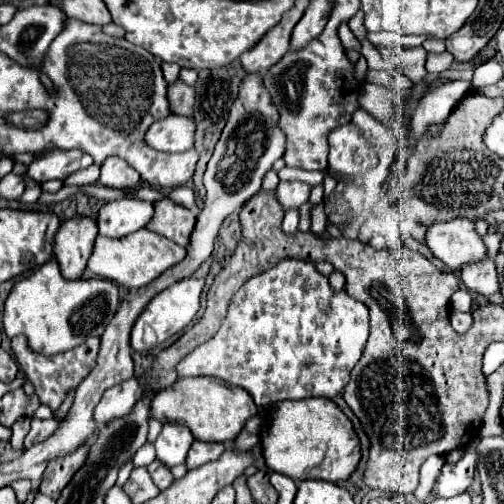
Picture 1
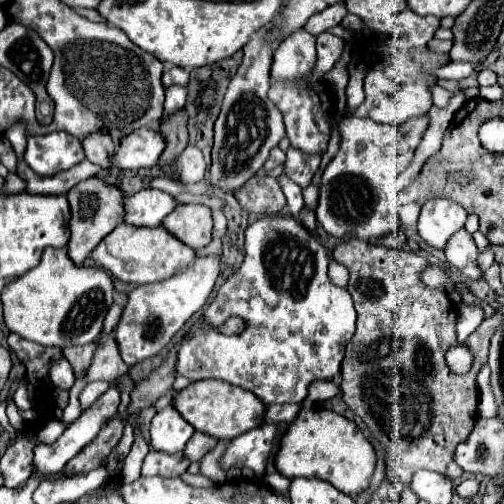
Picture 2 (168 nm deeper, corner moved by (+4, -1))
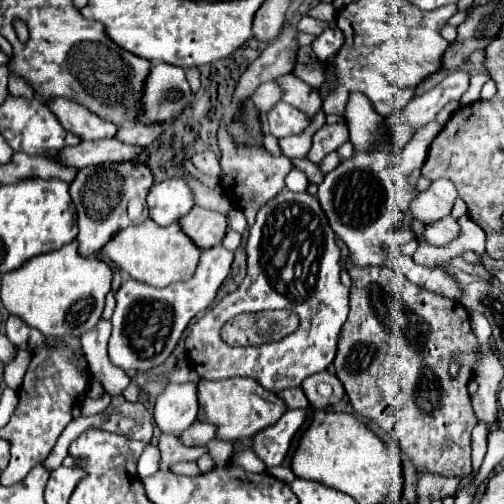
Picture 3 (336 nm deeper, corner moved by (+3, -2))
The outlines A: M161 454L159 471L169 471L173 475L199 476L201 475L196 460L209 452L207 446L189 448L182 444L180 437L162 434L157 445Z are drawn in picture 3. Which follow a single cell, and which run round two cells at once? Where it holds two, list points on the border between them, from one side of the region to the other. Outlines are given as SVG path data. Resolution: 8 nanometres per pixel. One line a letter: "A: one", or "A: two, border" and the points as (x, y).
A: two, border (194, 462), (179, 461), (169, 468), (170, 471)

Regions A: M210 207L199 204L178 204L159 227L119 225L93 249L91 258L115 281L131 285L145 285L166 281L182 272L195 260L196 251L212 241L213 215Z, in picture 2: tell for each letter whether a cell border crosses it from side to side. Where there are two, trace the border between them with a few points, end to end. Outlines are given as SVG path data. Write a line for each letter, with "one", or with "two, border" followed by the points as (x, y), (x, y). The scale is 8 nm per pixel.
A: two, border (161, 226), (164, 226), (194, 250)

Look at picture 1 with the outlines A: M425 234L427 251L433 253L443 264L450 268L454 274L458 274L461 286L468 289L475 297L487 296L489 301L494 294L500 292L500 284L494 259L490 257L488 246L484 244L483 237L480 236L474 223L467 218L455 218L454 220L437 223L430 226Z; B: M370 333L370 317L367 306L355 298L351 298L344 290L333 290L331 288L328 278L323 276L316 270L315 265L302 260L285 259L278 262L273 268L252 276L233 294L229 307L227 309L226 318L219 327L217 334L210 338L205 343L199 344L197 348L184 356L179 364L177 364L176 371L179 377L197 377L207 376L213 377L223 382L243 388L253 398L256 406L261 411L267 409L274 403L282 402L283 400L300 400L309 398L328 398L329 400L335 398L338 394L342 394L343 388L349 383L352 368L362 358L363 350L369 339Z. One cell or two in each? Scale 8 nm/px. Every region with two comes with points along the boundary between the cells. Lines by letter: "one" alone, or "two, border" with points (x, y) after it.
A: two, border (490, 257), (466, 264), (458, 274)
B: one

